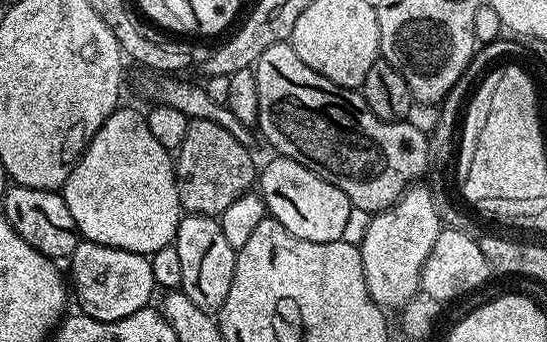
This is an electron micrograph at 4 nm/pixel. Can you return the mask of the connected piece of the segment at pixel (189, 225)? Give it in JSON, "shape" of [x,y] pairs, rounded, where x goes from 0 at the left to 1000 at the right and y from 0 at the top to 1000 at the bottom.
{"shape":[[[362,623],[333,632],[324,667],[320,713],[335,789],[329,854],[338,857],[342,874],[349,874],[349,886],[356,886],[356,898],[364,898],[364,909],[391,921],[402,918],[408,886],[415,874],[415,851],[422,851],[422,816],[430,804],[430,769],[433,766],[433,731],[422,722],[422,711],[415,711],[402,643],[393,635],[373,635]]]}

